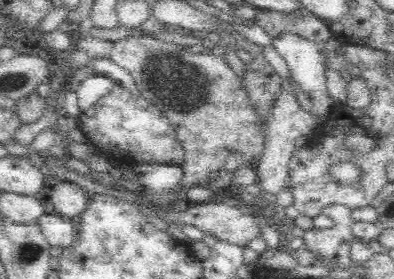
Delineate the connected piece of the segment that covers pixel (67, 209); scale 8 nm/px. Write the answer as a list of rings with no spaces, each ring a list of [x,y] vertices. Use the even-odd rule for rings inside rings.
[[[67,181],[53,182],[45,199],[53,206],[53,213],[62,217],[78,216],[86,205],[86,191]]]

